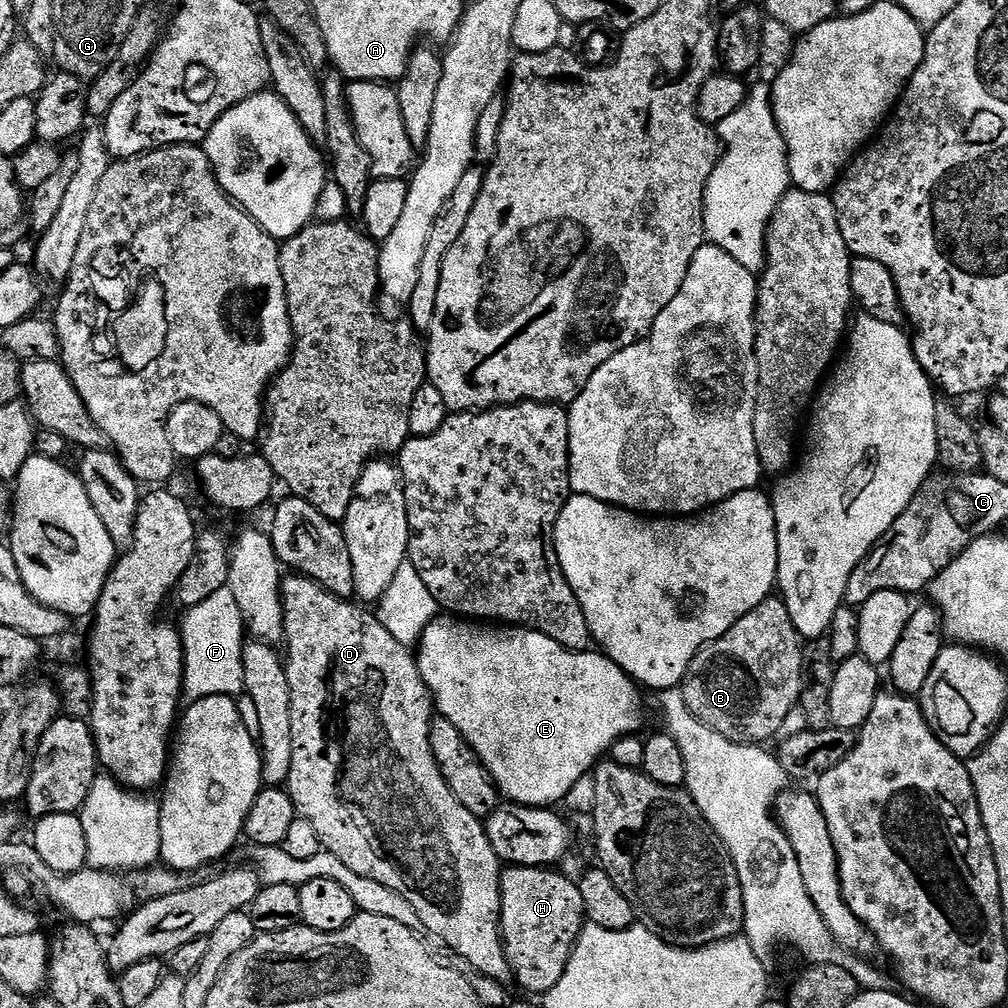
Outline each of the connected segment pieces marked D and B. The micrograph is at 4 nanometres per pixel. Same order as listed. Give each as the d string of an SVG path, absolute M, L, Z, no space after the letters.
M285 575L280 582L280 596L284 599L283 641L288 644L286 667L290 682L290 730L294 737L294 758L290 762L290 778L286 791L294 802L297 817L312 823L318 838L322 838L324 851L334 854L334 858L338 858L342 866L350 866L354 874L362 874L362 878L374 878L374 882L382 882L382 886L402 894L402 898L406 898L406 902L414 906L414 914L422 918L424 932L427 935L437 936L454 955L461 956L469 964L472 972L481 972L486 974L486 978L494 978L501 982L511 981L512 967L506 958L504 936L500 932L502 861L498 858L498 854L494 854L494 846L490 846L484 821L470 814L470 810L466 810L466 806L462 806L462 802L454 798L454 790L446 786L446 778L442 778L442 770L438 770L438 762L434 762L434 750L430 746L434 701L432 691L426 686L420 668L416 665L413 649L407 644L398 642L398 638L394 638L394 634L390 634L390 630L382 626L379 615L375 611L352 600L343 600L330 594L313 580L307 580L305 576Z
M779 598L763 600L758 606L754 606L754 610L750 610L750 614L738 618L738 622L734 622L734 626L730 626L730 630L726 630L726 634L722 634L722 638L718 638L713 644L707 644L690 662L682 681L686 706L694 718L703 722L710 729L717 731L718 734L722 734L723 738L728 738L731 743L763 745L768 742L766 740L776 738L778 730L782 727L782 722L786 719L786 714L789 714L790 710L794 710L799 705L800 692L804 689L806 683L802 670L803 653L802 638L796 632L794 622L790 618L790 610L786 610L784 601Z

